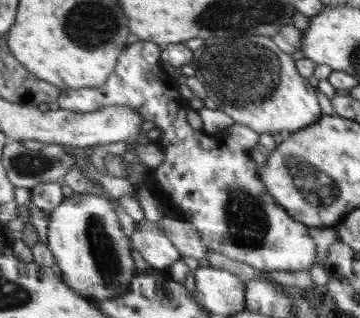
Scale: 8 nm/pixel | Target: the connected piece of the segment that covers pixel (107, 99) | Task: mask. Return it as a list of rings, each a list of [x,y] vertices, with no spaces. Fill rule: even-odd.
[[[137,41],[133,44],[128,45],[123,54],[120,56],[119,63],[116,65],[115,70],[109,75],[109,78],[101,85],[96,87],[85,87],[80,89],[63,89],[61,94],[58,96],[57,103],[59,103],[59,108],[65,109],[67,111],[74,112],[93,112],[93,110],[98,110],[99,108],[104,108],[104,106],[123,105],[130,106],[130,108],[135,108],[138,110],[138,114],[144,118],[144,121],[149,121],[155,123],[155,128],[161,131],[161,137],[154,142],[155,145],[160,147],[165,155],[164,162],[158,167],[155,168],[155,179],[159,184],[159,195],[164,195],[166,201],[170,206],[179,206],[182,212],[182,220],[191,222],[201,236],[201,241],[204,243],[204,246],[212,252],[221,253],[231,260],[237,260],[237,262],[242,262],[243,264],[249,264],[253,268],[261,271],[274,271],[274,270],[287,270],[287,271],[298,271],[298,270],[307,270],[317,264],[317,246],[316,240],[311,236],[311,232],[308,230],[308,225],[301,224],[300,221],[293,220],[293,217],[289,216],[288,212],[285,212],[280,204],[277,204],[277,200],[265,190],[265,186],[260,182],[260,178],[257,178],[257,164],[251,160],[251,153],[247,151],[251,147],[255,148],[255,140],[259,138],[259,134],[255,136],[255,132],[236,122],[229,129],[226,129],[225,132],[216,133],[213,135],[207,135],[205,132],[197,131],[191,132],[187,120],[185,120],[185,114],[187,114],[187,106],[185,106],[185,100],[179,96],[177,90],[169,90],[167,86],[167,74],[161,70],[159,66],[159,46],[155,42],[151,41]]]

